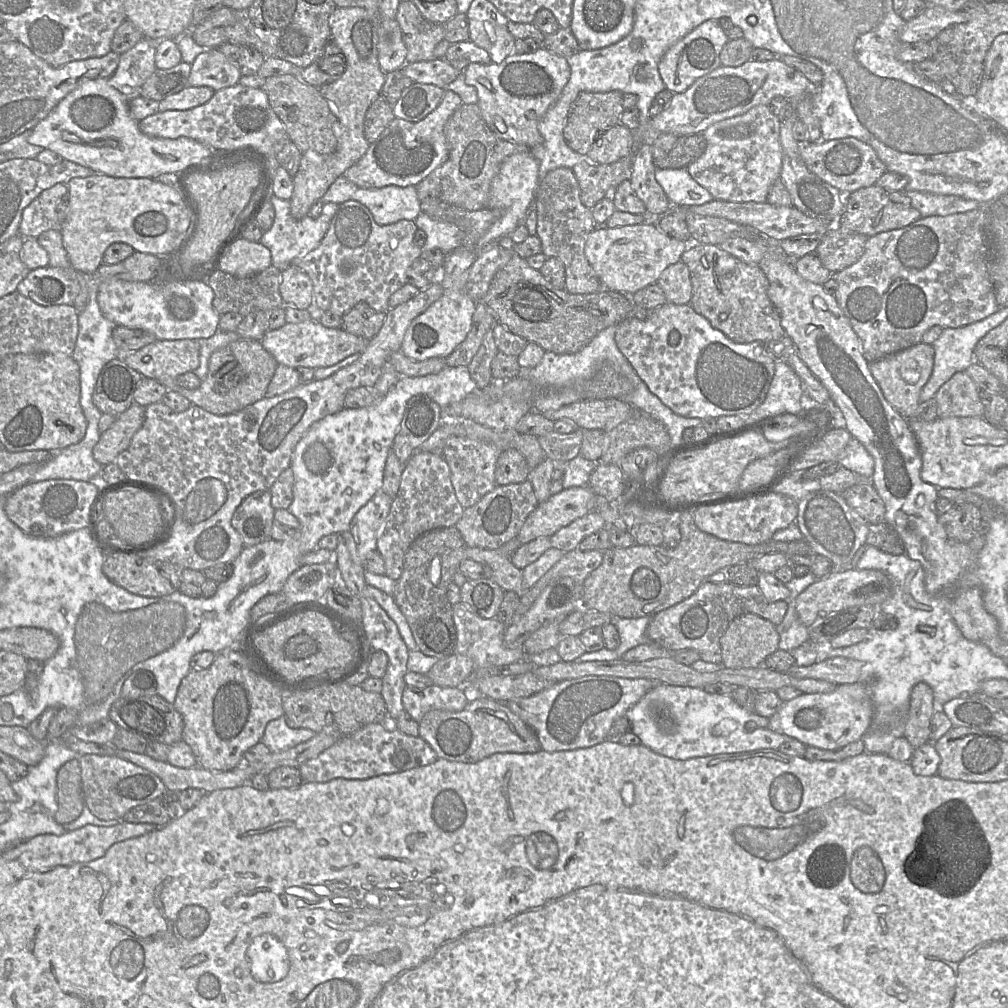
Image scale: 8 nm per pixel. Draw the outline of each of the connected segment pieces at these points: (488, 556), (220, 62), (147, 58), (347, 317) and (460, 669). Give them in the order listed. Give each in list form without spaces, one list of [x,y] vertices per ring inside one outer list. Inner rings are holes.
[[[467,547],[466,558],[480,563],[488,577],[497,583],[504,591],[522,594],[522,570],[515,567],[510,556],[500,549],[484,549]]]
[[[218,48],[206,49],[193,63],[188,86],[210,87],[214,91],[239,84],[242,76],[236,63],[228,61]]]
[[[143,37],[130,50],[120,54],[119,65],[108,81],[127,100],[140,96],[142,85],[157,69],[156,42]]]
[[[366,302],[357,303],[342,316],[342,329],[369,341],[383,326],[386,313],[375,311]]]
[[[453,654],[439,660],[427,673],[433,685],[439,687],[462,687],[472,676],[473,661],[464,655]]]

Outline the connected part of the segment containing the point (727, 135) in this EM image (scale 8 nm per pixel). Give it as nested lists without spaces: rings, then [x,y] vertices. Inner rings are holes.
[[[757,105],[744,114],[727,118],[710,125],[702,134],[706,139],[705,152],[688,165],[692,178],[706,188],[715,200],[728,202],[767,202],[773,184],[780,179],[782,148],[780,143],[781,121],[767,105]]]

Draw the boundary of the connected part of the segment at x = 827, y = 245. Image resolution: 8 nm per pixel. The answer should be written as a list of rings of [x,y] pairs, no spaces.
[[[829,227],[821,236],[816,255],[833,274],[854,264],[864,253],[866,235]]]

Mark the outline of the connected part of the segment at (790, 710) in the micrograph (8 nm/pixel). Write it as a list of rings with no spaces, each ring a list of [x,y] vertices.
[[[863,683],[839,684],[829,693],[803,693],[783,702],[781,708],[769,718],[768,728],[825,750],[838,750],[862,740],[869,732],[874,715],[870,686]]]

